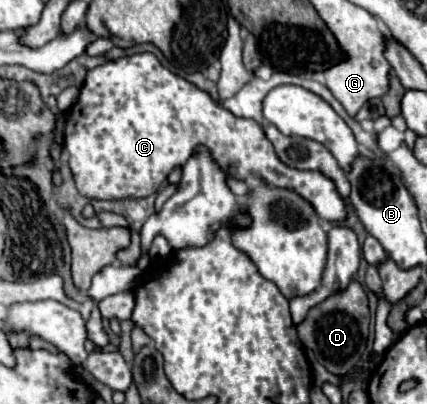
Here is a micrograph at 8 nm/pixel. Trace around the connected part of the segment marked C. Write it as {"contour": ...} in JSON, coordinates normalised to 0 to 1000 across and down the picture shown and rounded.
{"contour":[[[351,129],[290,139],[211,173],[183,252],[164,272],[155,272],[150,366],[164,381],[159,406],[169,416],[183,475],[201,490],[281,495],[300,485],[337,490],[347,480],[361,480],[375,465],[375,455],[393,441],[403,416],[436,406],[436,391],[445,391],[464,351],[482,351],[482,361],[501,371],[501,391],[511,391],[511,401],[529,411],[529,426],[539,426],[543,401],[557,401],[553,441],[571,446],[581,431],[590,431],[642,460],[679,460],[684,470],[698,470],[698,480],[707,480],[707,490],[717,490],[745,520],[754,545],[806,550],[815,540],[810,500],[787,470],[778,441],[740,421],[726,426],[670,411],[646,386],[642,361],[623,342],[614,312],[604,317],[604,302],[539,282],[529,267],[496,252],[482,228],[464,223],[454,208],[389,173],[375,158],[375,149]]]}

